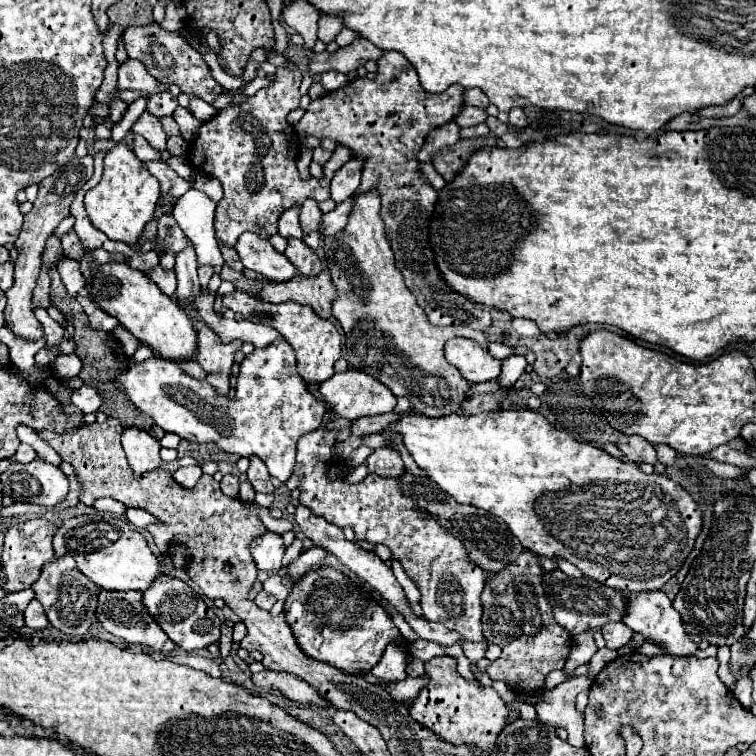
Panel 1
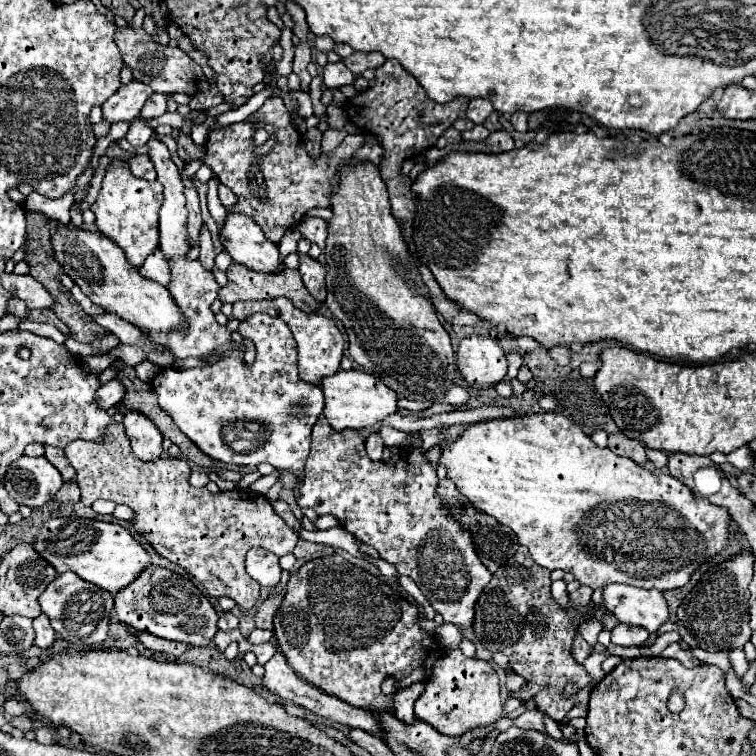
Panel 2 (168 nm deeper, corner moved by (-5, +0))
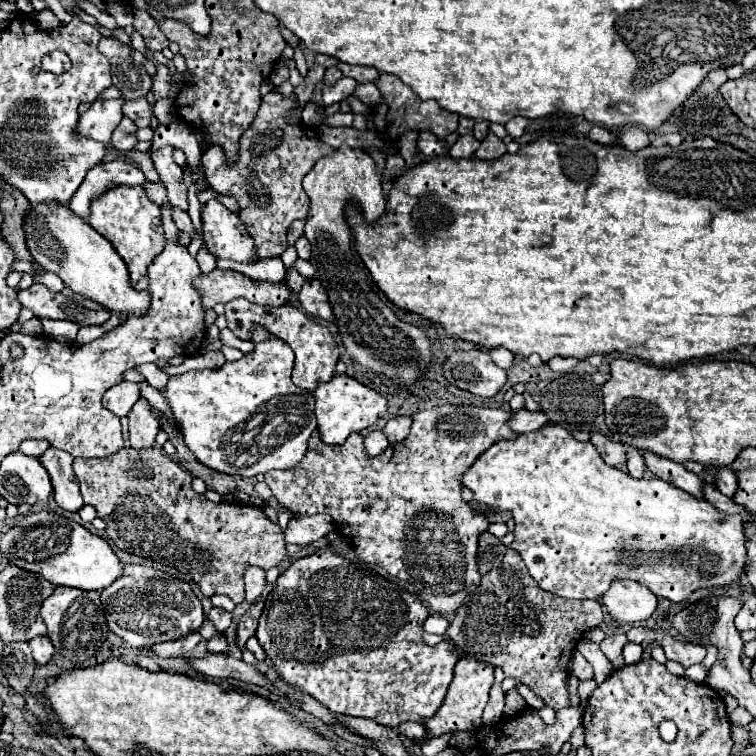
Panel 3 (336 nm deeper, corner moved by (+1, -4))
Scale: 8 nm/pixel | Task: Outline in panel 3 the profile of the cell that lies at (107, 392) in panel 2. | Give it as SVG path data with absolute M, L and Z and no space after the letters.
M122 381L120 385L114 385L112 389L108 389L104 393L104 407L110 409L114 415L118 417L124 417L132 405L138 401L140 397L140 385L138 383L128 383L128 381Z

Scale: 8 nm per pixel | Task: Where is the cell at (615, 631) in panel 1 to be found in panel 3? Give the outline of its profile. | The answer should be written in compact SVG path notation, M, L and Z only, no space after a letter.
M632 627L626 633L628 641L632 643L654 642L660 643L664 653L670 661L676 661L684 667L690 667L694 663L700 663L706 657L706 649L702 645L696 643L688 643L688 641L678 641L674 639L666 629L654 629L646 627Z

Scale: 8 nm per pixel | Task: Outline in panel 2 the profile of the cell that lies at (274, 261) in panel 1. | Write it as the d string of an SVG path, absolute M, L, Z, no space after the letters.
M242 213L226 217L220 241L236 263L252 271L276 273L282 265L278 247L264 237L262 229L250 217Z

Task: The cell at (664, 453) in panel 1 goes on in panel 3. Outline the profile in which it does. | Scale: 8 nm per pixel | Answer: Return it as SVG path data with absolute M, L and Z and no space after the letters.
M630 447L630 449L628 449L628 455L626 455L626 469L628 469L628 475L634 477L634 479L644 477L646 465L644 465L644 459L642 459L642 455L640 455L640 451L638 451L636 447Z

